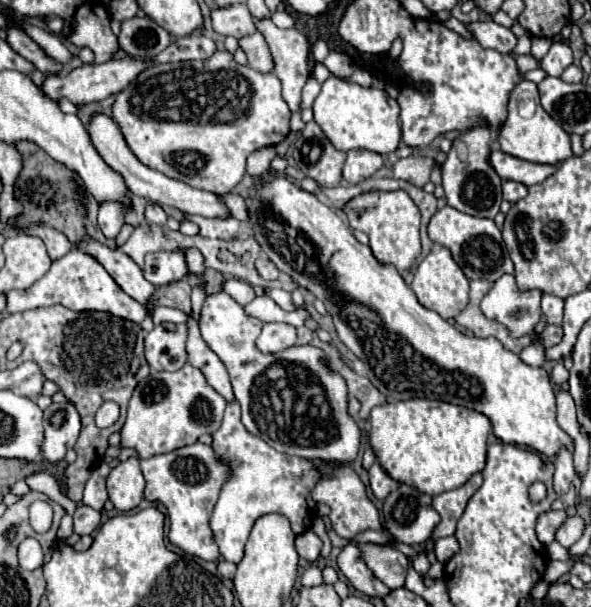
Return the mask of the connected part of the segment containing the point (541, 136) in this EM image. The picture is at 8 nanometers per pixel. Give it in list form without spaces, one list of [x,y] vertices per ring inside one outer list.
[[[522,79],[516,89],[510,95],[510,103],[508,103],[508,119],[506,123],[500,127],[498,131],[498,145],[504,153],[514,155],[518,159],[524,161],[532,161],[532,163],[548,163],[548,165],[560,165],[562,161],[570,159],[574,153],[570,149],[570,135],[538,105],[532,117],[522,117],[518,113],[518,93],[516,91],[534,91],[534,101],[538,101],[538,85],[532,81]]]

